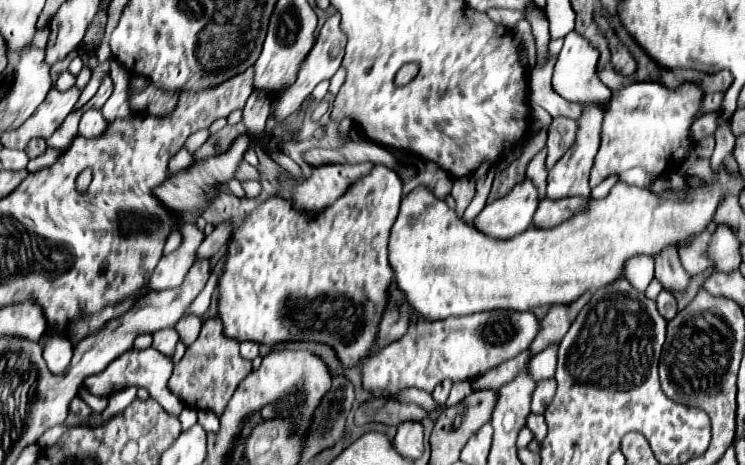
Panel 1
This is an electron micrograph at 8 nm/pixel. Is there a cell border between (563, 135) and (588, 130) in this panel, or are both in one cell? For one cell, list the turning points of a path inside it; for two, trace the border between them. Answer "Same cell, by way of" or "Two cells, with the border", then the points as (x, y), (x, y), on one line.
Two cells, with the border (548, 170), (551, 170), (557, 164), (557, 161), (575, 144), (578, 131), (577, 122)

